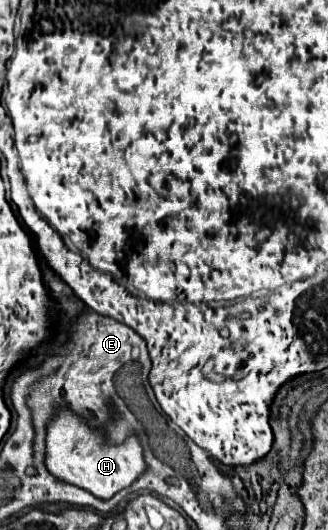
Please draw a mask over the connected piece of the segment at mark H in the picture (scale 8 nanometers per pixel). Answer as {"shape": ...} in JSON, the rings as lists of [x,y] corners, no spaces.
{"shape":[[[65,408],[59,410],[57,418],[47,430],[47,470],[69,484],[89,490],[91,494],[107,500],[115,492],[127,488],[143,470],[143,448],[137,438],[125,440],[121,446],[109,446],[101,434],[91,430],[85,420]]]}

